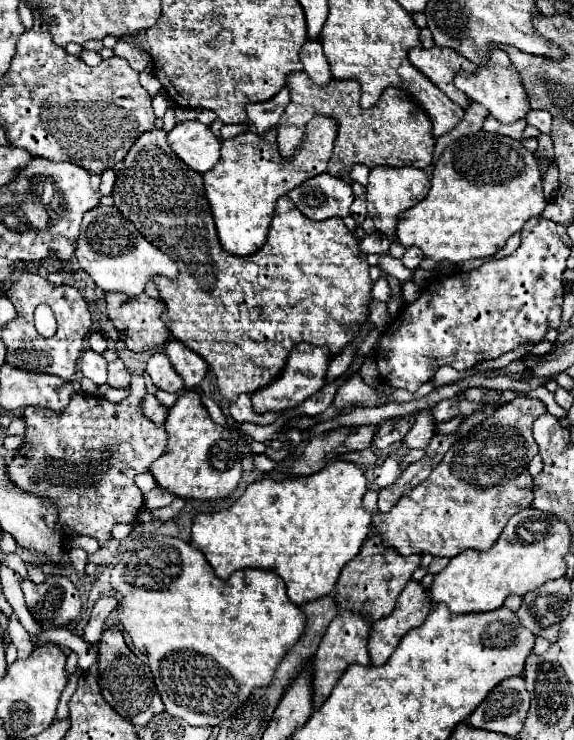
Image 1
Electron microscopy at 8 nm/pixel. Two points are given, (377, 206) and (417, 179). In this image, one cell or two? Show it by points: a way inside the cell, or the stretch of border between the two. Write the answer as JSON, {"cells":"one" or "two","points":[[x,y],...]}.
{"cells":"one","points":[[380,201],[396,186]]}

